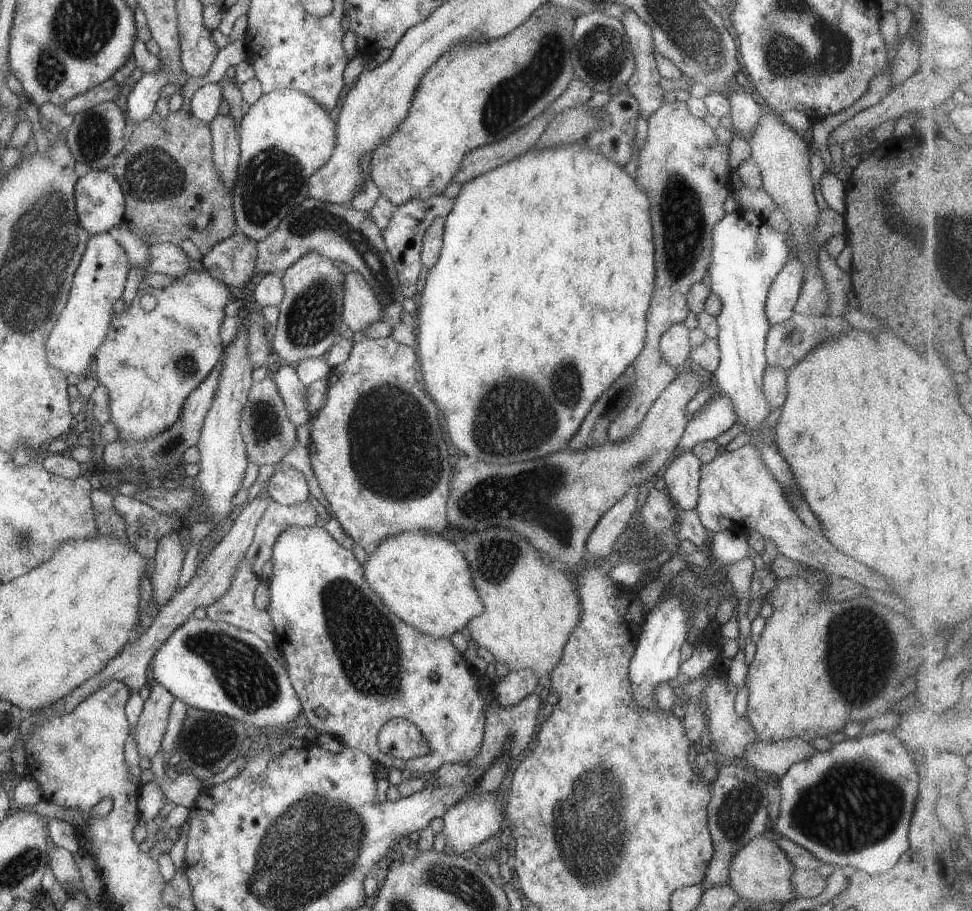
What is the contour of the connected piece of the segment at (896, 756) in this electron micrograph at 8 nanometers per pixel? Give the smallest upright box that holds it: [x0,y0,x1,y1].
[773,728,920,874]

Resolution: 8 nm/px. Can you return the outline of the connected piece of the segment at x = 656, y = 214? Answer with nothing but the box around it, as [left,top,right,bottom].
[605,102,731,442]

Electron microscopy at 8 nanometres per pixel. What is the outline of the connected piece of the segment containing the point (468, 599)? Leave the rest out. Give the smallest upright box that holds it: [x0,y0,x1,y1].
[362,530,483,638]

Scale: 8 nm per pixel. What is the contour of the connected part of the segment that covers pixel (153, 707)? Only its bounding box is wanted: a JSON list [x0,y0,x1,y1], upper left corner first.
[130,683,174,760]

